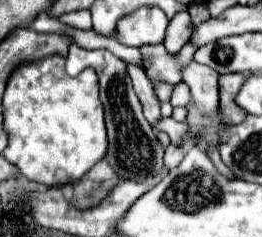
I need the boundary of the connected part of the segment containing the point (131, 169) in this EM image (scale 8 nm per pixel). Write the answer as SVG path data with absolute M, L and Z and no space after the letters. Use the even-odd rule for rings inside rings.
M71 44L65 66L67 74L79 74L85 66L93 68L99 78L99 92L101 92L101 102L105 106L105 124L109 138L105 160L109 162L109 166L125 180L141 180L149 174L159 174L163 168L165 146L157 140L155 130L143 116L141 102L131 86L131 80L127 78L127 64L107 50L87 50L77 44Z

